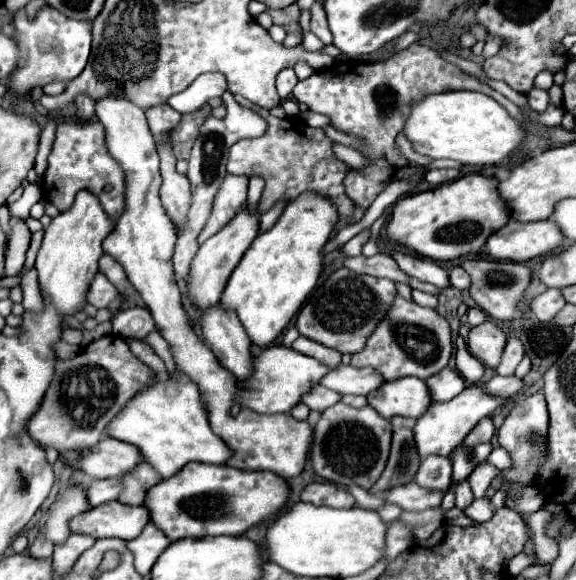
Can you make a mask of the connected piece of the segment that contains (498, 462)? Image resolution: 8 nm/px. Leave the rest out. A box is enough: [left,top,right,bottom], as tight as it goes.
[488,448,512,468]

